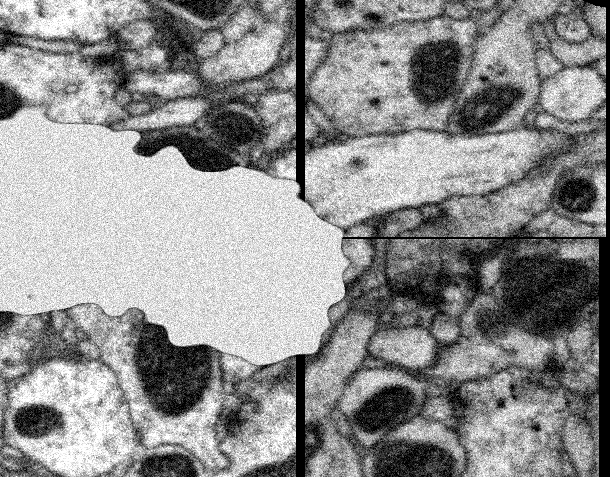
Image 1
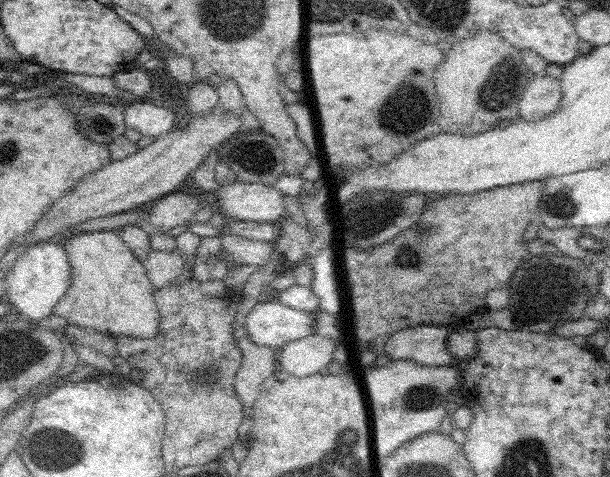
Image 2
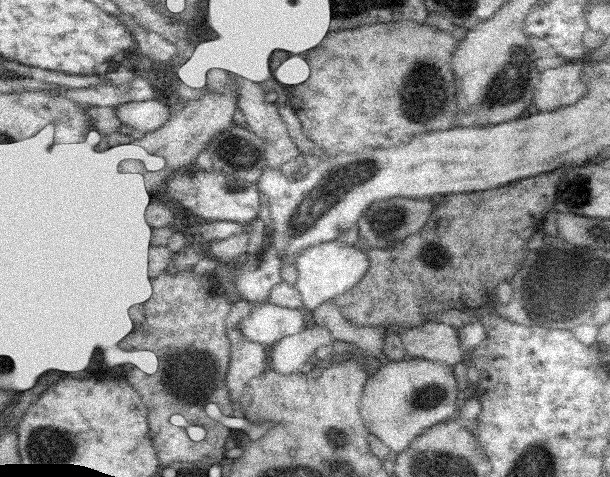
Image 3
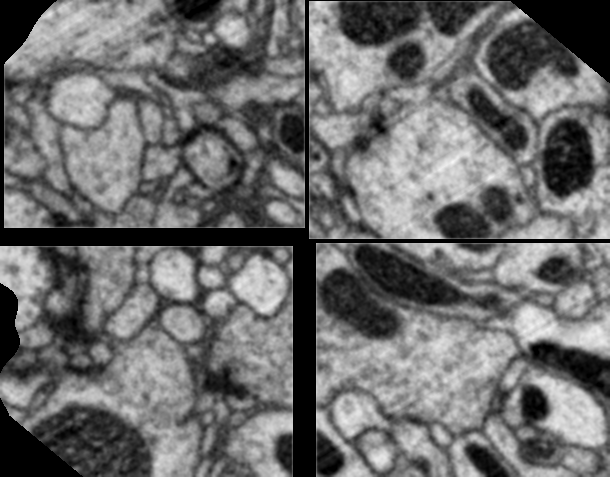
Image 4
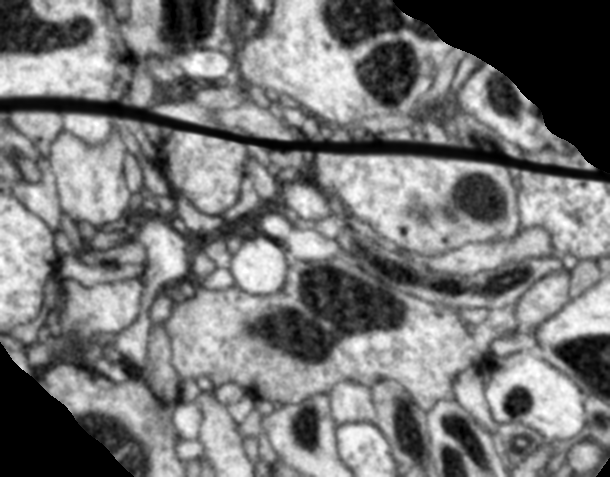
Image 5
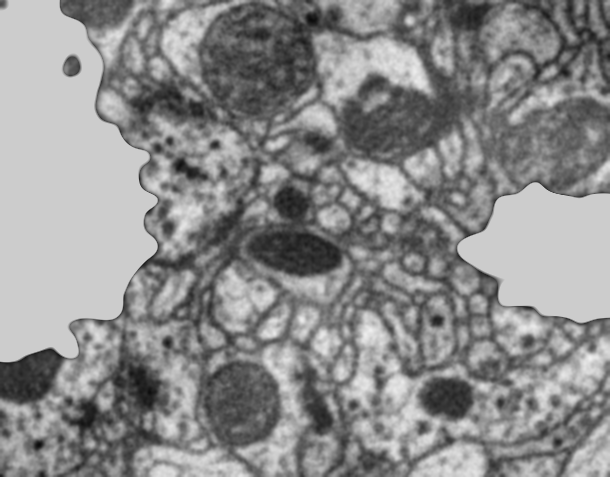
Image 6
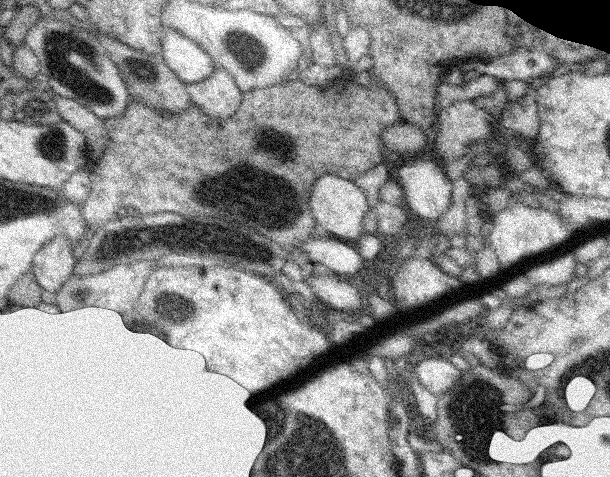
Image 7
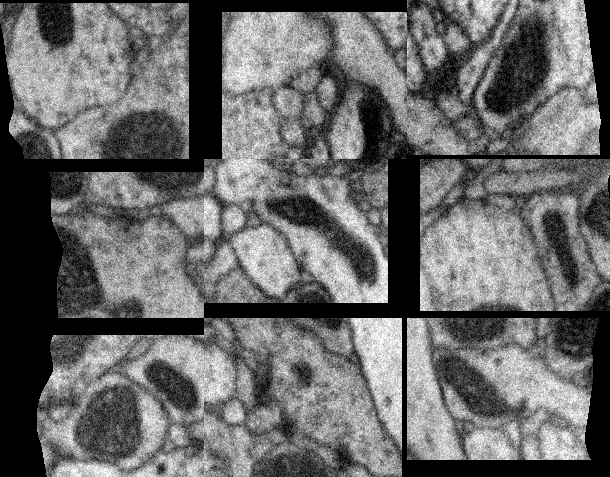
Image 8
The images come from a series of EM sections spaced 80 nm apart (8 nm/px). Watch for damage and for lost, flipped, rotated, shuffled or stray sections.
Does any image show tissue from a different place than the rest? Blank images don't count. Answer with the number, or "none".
6

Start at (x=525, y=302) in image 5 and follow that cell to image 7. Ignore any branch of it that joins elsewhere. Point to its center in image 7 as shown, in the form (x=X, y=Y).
(x=51, y=268)

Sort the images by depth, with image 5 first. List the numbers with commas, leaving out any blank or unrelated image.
5, 7, 4, 2, 3, 8, 1

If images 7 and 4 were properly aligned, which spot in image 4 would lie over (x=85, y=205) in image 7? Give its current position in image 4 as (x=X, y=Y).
(x=516, y=348)

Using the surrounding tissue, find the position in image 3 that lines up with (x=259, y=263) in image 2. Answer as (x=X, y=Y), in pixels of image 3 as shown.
(x=239, y=266)

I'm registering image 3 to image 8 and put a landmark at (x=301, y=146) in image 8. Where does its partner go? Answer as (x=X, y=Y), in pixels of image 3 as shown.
(x=199, y=246)

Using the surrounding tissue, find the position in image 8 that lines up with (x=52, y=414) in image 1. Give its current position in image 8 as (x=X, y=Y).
(x=72, y=38)

